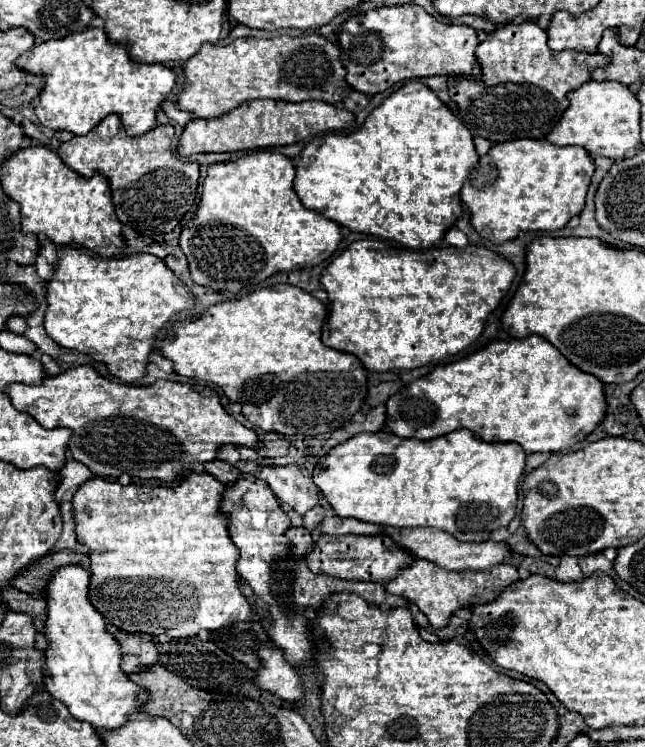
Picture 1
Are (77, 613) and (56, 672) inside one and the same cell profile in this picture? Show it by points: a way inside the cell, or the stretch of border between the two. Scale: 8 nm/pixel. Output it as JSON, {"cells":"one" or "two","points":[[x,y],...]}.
{"cells":"one","points":[[66,664]]}

